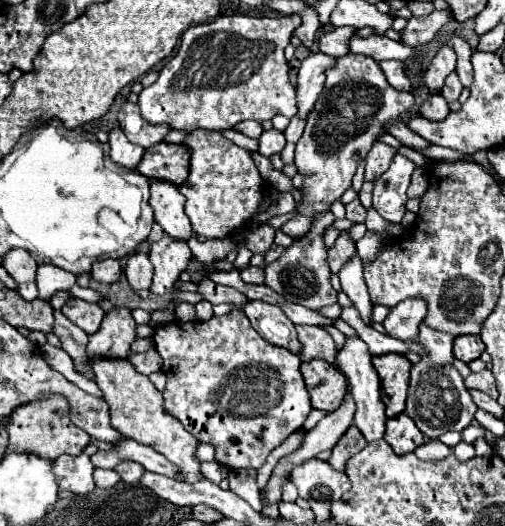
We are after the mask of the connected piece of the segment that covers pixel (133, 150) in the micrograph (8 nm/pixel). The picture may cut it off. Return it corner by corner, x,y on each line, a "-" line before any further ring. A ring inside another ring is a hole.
113,129
109,133
109,145
111,145
111,159
127,169
135,169
141,159
143,159
143,153
145,149
139,147
139,145
133,145
121,129

